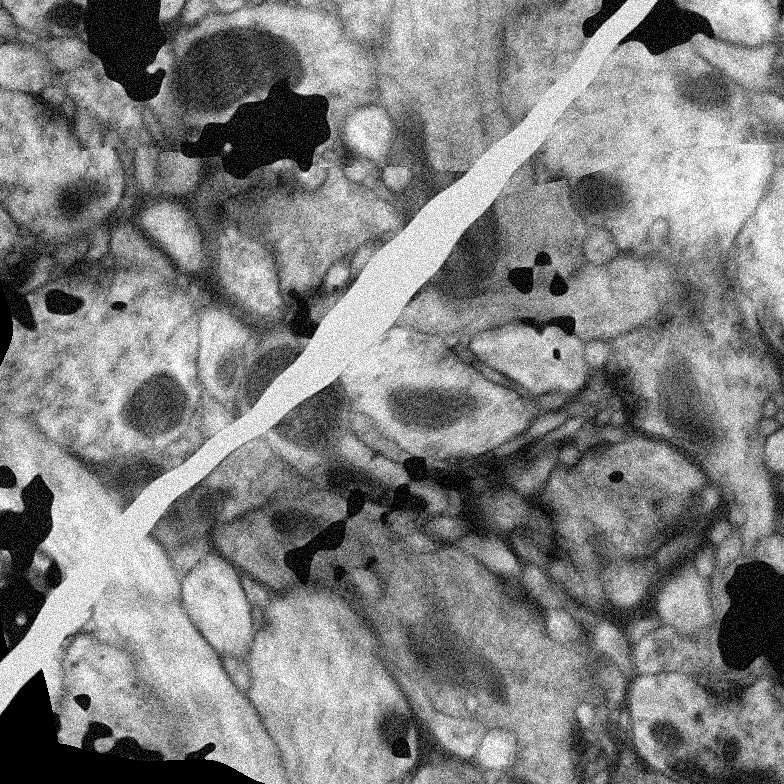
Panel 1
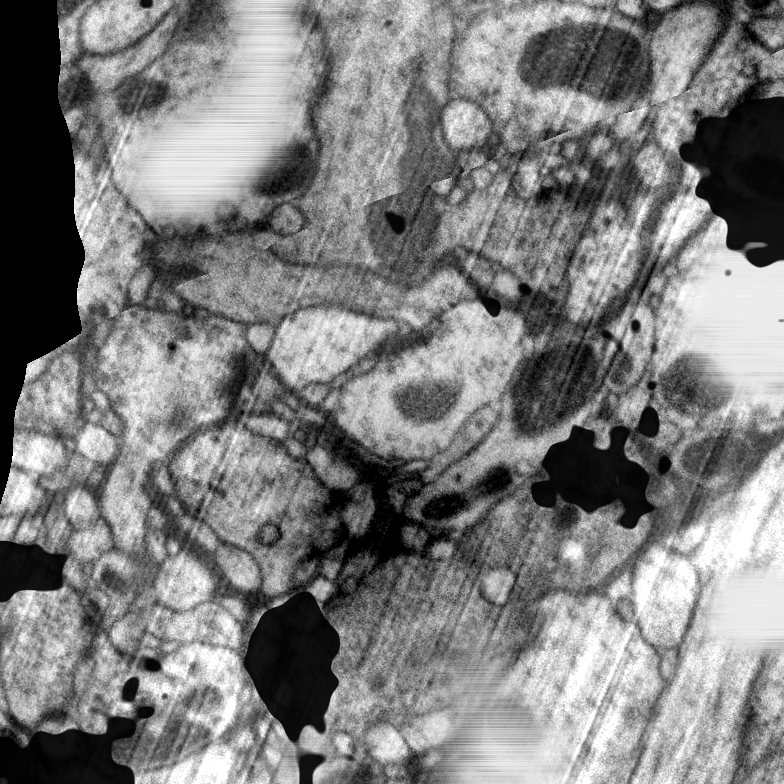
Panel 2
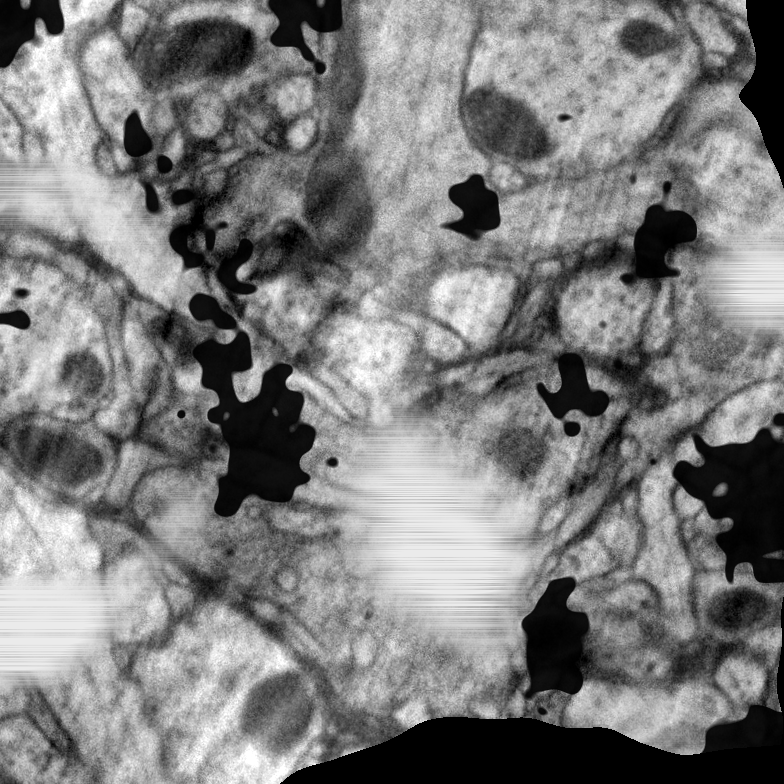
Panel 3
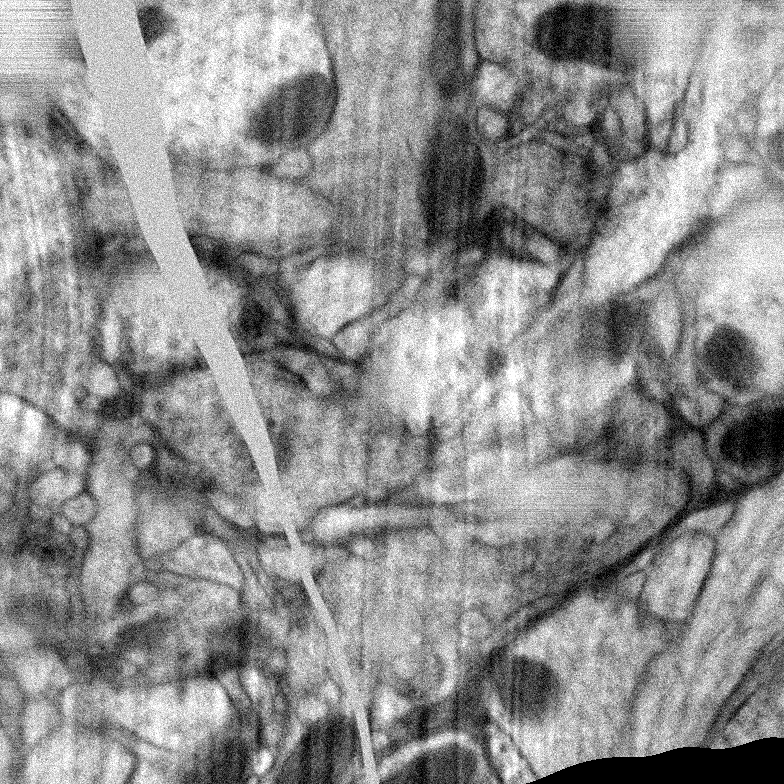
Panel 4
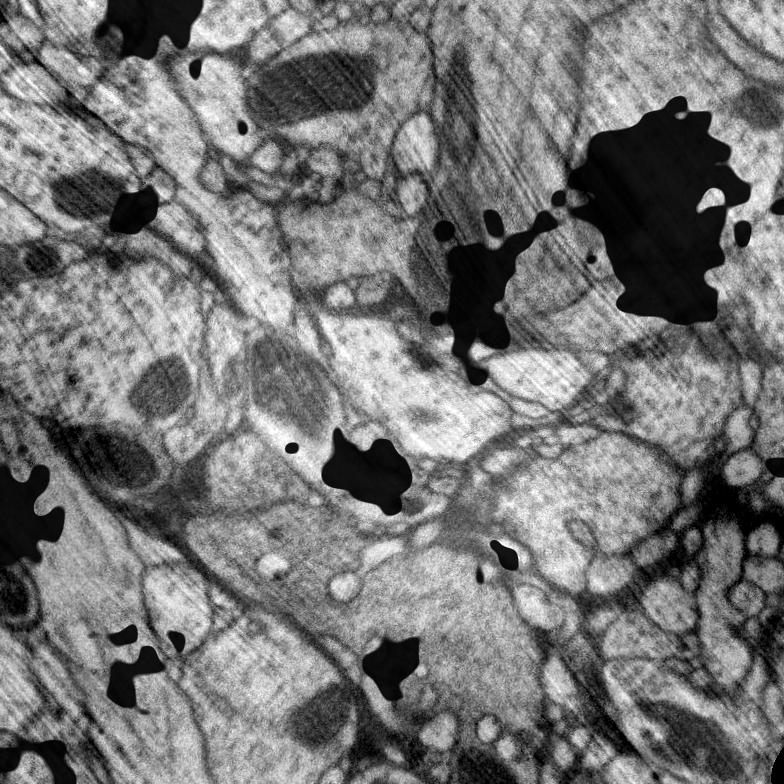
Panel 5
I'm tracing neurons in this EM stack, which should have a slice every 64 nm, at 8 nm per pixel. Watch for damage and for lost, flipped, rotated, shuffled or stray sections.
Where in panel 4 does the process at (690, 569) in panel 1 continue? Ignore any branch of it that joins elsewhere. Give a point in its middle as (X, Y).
(159, 531)

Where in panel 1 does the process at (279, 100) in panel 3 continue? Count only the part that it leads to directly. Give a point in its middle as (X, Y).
(370, 136)

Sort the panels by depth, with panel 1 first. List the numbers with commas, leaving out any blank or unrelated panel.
1, 2, 5, 4, 3

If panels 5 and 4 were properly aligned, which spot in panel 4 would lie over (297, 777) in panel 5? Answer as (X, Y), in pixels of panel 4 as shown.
(536, 738)

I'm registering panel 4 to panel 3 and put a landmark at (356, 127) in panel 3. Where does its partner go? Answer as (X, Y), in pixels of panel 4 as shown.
(439, 115)

